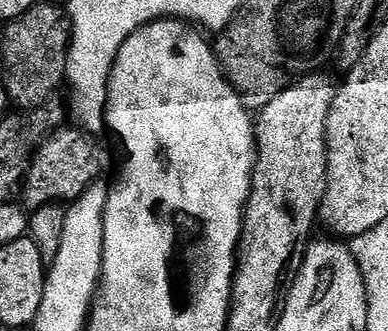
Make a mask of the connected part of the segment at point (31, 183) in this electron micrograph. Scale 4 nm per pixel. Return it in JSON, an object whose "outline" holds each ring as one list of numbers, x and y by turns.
{"outline":[[63,126,55,128,30,159,30,169,20,189,21,199,27,209,33,210,45,204,73,202,88,190,88,186,99,183,102,167,106,164,106,152,98,145,99,137,81,127]]}

